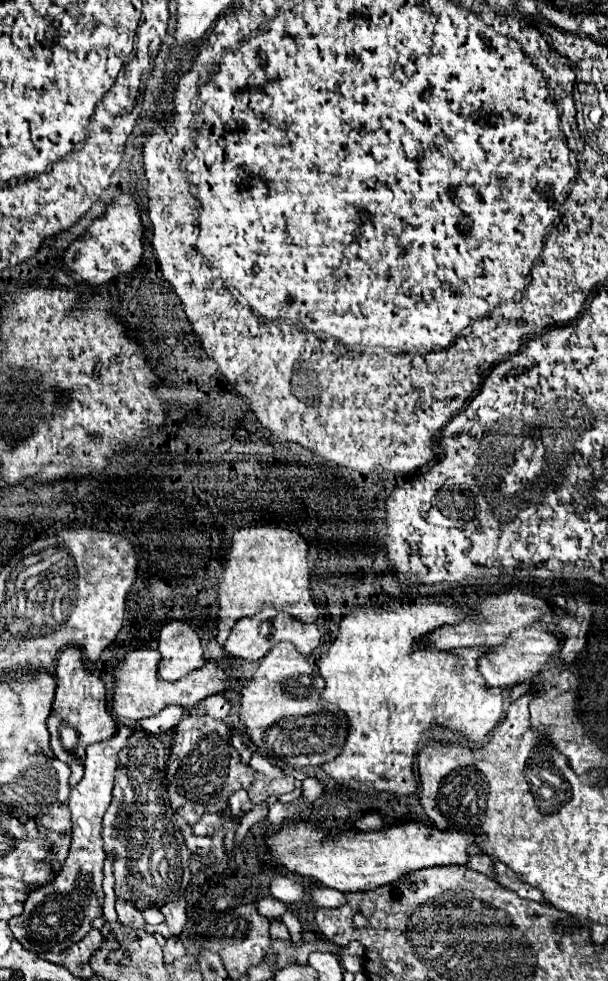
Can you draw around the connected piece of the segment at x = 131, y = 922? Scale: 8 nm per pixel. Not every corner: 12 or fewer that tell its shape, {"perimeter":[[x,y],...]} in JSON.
{"perimeter":[[116,898],[118,920],[132,928],[146,922],[130,900]]}

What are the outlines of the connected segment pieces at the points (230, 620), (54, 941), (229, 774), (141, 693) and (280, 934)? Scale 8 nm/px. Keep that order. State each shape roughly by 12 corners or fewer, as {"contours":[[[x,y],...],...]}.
{"contours":[[[234,532],[218,588],[220,644],[264,608],[318,618],[308,542]],[[132,728],[86,748],[60,874],[8,922],[30,952],[62,952],[102,916],[102,816]],[[206,710],[174,726],[170,808],[194,826],[232,792],[253,803],[294,790],[242,762],[232,728]],[[158,650],[128,652],[116,670],[114,712],[144,720],[194,708],[228,686],[206,660],[176,682],[158,674]],[[270,918],[270,936],[288,940],[290,932],[278,918]]]}

